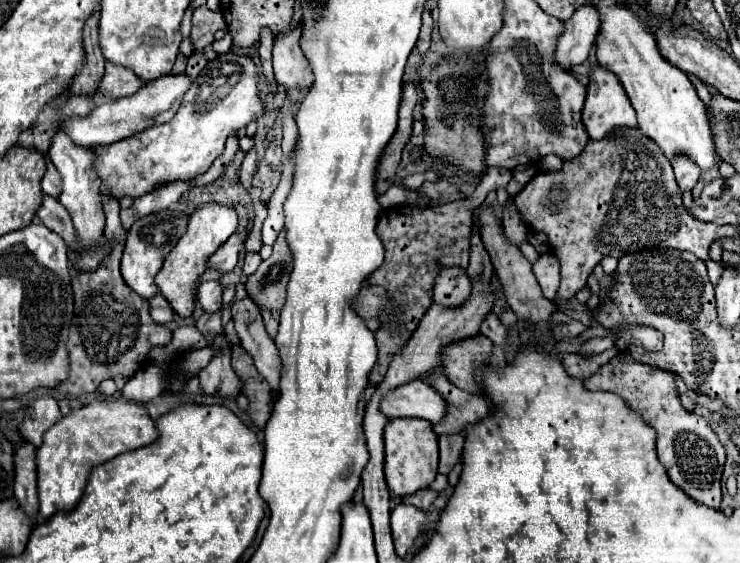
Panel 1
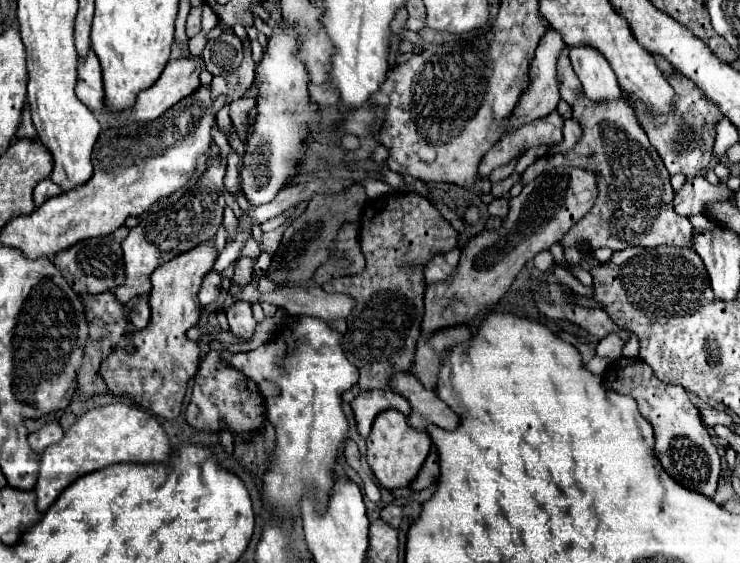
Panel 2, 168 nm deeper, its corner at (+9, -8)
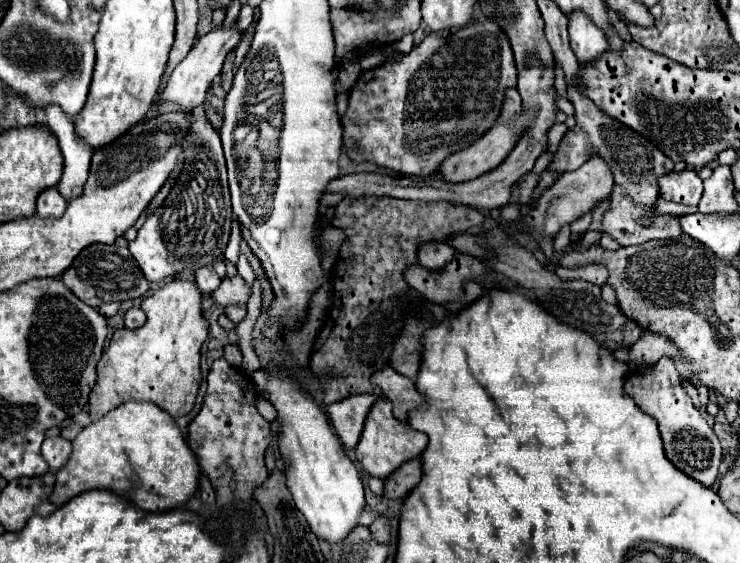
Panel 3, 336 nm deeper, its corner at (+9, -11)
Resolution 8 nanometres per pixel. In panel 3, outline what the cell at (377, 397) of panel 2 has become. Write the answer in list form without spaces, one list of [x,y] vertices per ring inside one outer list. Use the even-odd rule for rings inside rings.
[[[359,394],[359,396],[349,396],[341,402],[327,406],[329,420],[331,420],[335,432],[345,448],[357,446],[357,440],[363,432],[363,422],[367,418],[367,412],[373,406],[373,402],[379,398],[383,398],[383,396]]]

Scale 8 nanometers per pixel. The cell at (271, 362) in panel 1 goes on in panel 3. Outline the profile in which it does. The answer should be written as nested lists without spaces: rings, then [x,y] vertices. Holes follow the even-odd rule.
[[[241,304],[225,306],[225,316],[227,316],[229,320],[233,320],[235,324],[237,324],[237,322],[241,322],[241,320],[245,318],[245,314],[247,314],[247,310],[245,310],[245,306],[241,306]]]

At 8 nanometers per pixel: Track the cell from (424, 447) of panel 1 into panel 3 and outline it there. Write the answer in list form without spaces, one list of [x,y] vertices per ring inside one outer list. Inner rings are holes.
[[[383,398],[371,406],[371,412],[367,414],[367,420],[363,426],[363,436],[359,438],[355,452],[357,452],[357,460],[361,462],[365,472],[383,480],[395,468],[399,468],[403,462],[417,458],[423,452],[423,448],[427,446],[427,442],[429,442],[427,434],[417,432],[409,424],[395,420],[395,416],[391,412],[391,402],[387,398]]]

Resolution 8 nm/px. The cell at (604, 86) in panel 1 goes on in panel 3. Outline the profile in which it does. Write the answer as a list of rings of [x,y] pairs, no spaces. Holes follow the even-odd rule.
[[[575,12],[575,16],[569,18],[569,40],[571,48],[581,64],[599,58],[607,50],[607,36],[603,36],[603,30],[597,24],[591,24],[583,12]]]

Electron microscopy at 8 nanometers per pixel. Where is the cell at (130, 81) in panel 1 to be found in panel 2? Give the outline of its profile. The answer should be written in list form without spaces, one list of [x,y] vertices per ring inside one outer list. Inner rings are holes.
[[[91,51],[85,59],[79,61],[77,67],[79,79],[77,79],[77,97],[91,109],[103,109],[105,107],[105,89],[103,89],[103,77],[101,77],[101,65],[95,53]]]

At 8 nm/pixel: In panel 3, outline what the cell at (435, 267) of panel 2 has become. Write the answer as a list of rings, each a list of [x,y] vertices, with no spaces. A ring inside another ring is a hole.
[[[427,242],[427,244],[419,246],[417,258],[419,258],[421,266],[425,266],[429,270],[439,270],[453,258],[453,254],[455,254],[455,250],[447,242]]]

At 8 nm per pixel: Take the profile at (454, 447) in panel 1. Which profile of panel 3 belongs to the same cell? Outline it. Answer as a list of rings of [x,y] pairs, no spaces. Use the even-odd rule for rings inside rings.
[[[407,460],[405,464],[401,464],[395,472],[391,472],[391,476],[387,476],[383,482],[383,496],[385,498],[403,498],[407,496],[409,490],[413,490],[417,486],[417,482],[421,480],[421,460]]]

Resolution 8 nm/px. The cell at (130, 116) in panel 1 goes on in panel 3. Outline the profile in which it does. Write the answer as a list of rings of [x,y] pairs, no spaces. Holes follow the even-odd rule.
[[[237,20],[233,22],[231,28],[225,28],[225,26],[213,28],[209,34],[205,34],[203,38],[199,38],[199,42],[191,48],[189,56],[183,62],[177,64],[177,68],[173,70],[173,74],[171,74],[171,78],[167,82],[167,88],[157,96],[157,100],[159,102],[163,100],[163,104],[177,102],[177,104],[181,104],[187,110],[193,110],[193,108],[201,106],[203,100],[205,100],[205,92],[211,86],[213,78],[217,74],[221,74],[223,62],[225,62],[227,54],[233,52],[239,46],[241,40],[243,40],[243,32],[237,28]]]

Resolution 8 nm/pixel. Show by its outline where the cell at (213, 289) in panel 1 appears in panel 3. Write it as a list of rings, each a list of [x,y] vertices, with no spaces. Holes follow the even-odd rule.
[[[203,266],[203,268],[199,268],[195,272],[195,284],[197,284],[197,288],[203,294],[209,294],[209,292],[213,292],[221,284],[221,278],[213,270],[213,266]]]

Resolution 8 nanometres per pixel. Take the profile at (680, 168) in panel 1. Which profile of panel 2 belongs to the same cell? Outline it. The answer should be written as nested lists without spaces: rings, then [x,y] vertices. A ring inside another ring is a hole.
[[[675,71],[673,77],[669,77],[671,87],[675,89],[675,111],[669,117],[657,117],[651,119],[645,115],[645,109],[637,111],[637,117],[641,121],[641,127],[649,135],[651,145],[657,149],[661,155],[669,175],[685,175],[685,177],[695,177],[705,169],[713,157],[713,143],[715,143],[715,123],[719,121],[721,113],[719,109],[703,95],[703,91],[683,77],[681,73]]]

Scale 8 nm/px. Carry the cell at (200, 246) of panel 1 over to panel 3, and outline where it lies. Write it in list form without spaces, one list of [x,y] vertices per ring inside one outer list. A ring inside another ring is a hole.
[[[171,280],[153,296],[145,298],[141,308],[143,312],[147,312],[145,326],[141,326],[139,330],[115,330],[109,348],[103,352],[103,358],[97,364],[97,386],[89,396],[89,416],[93,422],[129,400],[153,402],[161,406],[165,412],[169,412],[173,418],[185,416],[193,410],[199,382],[201,382],[199,350],[209,334],[209,322],[201,314],[201,292],[193,282]]]

